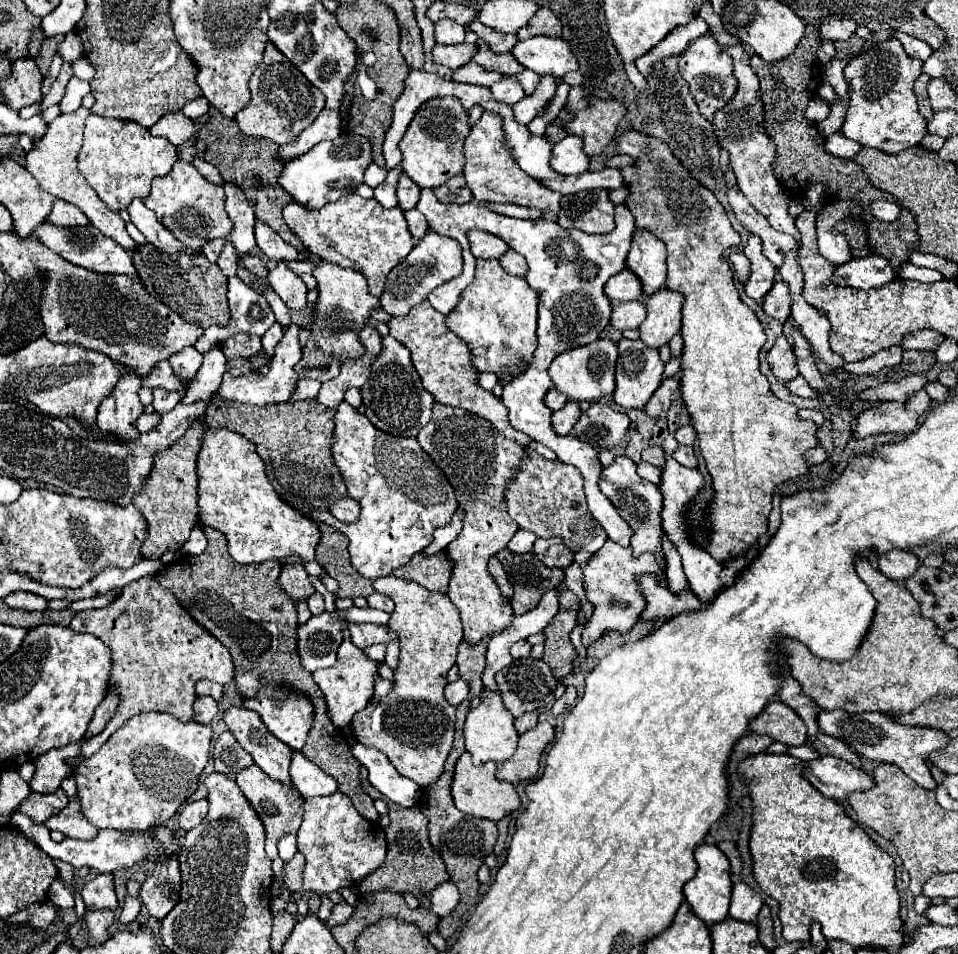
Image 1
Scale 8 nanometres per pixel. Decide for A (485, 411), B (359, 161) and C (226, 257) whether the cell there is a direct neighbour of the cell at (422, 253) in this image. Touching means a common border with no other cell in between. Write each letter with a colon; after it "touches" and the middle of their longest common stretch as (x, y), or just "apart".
A: touches (409, 309)
B: apart
C: apart

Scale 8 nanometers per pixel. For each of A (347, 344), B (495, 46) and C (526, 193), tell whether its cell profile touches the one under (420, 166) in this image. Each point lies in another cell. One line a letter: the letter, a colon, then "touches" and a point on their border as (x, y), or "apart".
A: apart
B: apart
C: touches (462, 151)

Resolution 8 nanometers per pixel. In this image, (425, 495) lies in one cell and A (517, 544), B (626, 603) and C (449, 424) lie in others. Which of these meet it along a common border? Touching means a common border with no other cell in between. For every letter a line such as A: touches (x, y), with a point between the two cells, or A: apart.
A: apart
B: apart
C: touches (439, 468)

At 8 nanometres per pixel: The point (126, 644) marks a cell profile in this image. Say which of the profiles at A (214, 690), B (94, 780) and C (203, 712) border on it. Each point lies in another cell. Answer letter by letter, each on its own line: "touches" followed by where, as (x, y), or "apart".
A: touches (208, 679)
B: touches (130, 718)
C: touches (192, 707)

